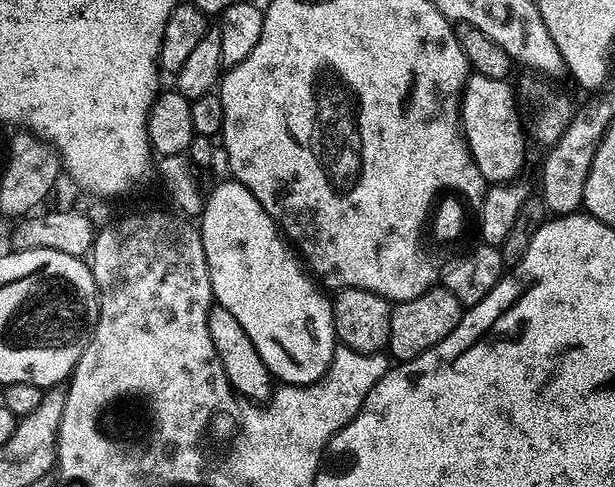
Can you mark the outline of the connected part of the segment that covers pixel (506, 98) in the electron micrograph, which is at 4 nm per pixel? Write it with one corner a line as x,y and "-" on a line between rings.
473,73
461,95
461,128
465,131
465,142
489,183
512,182
520,178
517,176
525,165
525,129
517,114
519,97
509,84
508,80
487,79

